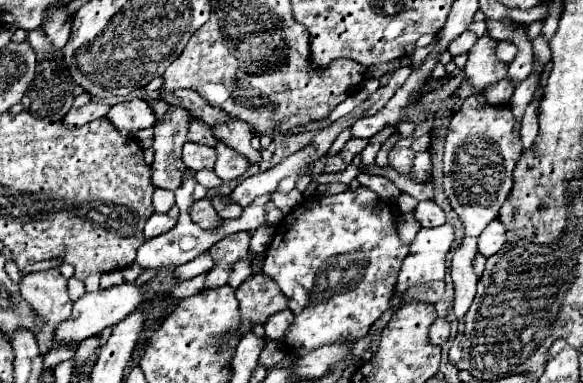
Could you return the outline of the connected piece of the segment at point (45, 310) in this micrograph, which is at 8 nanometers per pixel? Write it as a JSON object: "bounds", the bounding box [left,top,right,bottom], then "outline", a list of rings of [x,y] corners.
{"bounds":[20,269,72,355],"outline":[[[60,269],[30,273],[22,277],[20,293],[46,323],[46,325],[38,325],[36,329],[36,341],[44,355],[52,345],[54,327],[66,321],[68,315],[72,313],[72,301],[68,297],[66,279],[62,277]]]}

